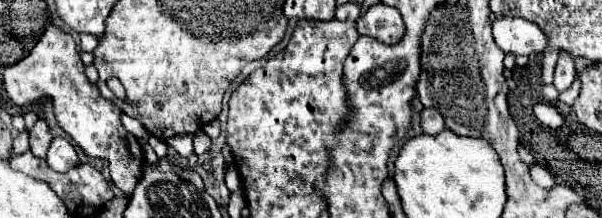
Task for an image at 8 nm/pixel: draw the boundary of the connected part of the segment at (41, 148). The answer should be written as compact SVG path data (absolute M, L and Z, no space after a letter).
M37 120L37 124L29 130L29 136L31 136L31 152L39 158L45 158L53 140L45 120Z

